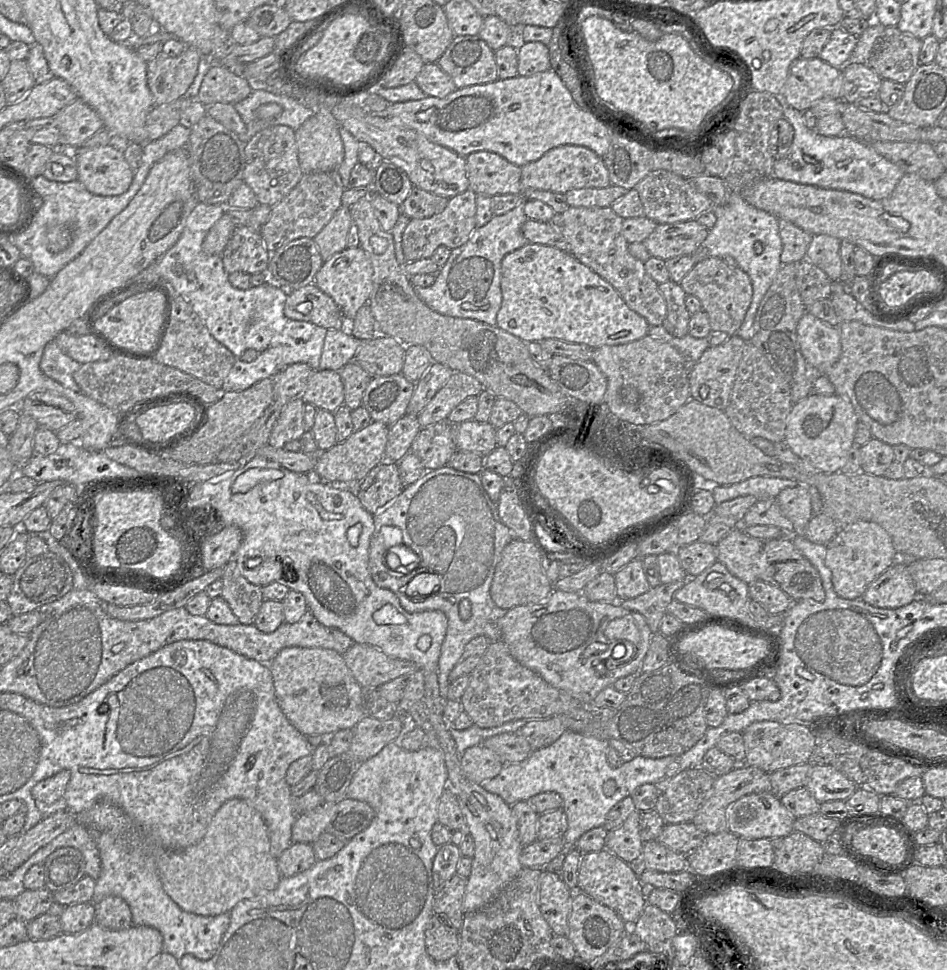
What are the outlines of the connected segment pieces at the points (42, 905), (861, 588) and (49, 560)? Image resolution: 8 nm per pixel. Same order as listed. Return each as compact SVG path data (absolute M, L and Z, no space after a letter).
M47 888L26 890L14 900L15 918L27 923L46 914L55 902L54 893Z
M856 521L841 527L826 545L825 564L831 571L832 583L838 596L844 599L861 598L868 586L898 561L891 536L879 524Z
M48 551L39 556L27 558L13 574L13 585L6 599L11 616L38 610L41 606L63 597L72 589L72 586L72 571L60 555Z

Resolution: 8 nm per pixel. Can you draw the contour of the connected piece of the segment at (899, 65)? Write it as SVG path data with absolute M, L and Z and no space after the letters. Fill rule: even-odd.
M885 27L871 49L867 65L882 80L888 79L905 84L919 66L919 53L921 47L921 39L903 33L897 27Z

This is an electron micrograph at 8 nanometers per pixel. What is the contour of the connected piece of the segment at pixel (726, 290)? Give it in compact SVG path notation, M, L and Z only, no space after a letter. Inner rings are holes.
M722 257L699 258L680 282L686 294L696 296L708 315L711 333L737 334L753 296L749 275L738 265L729 265Z

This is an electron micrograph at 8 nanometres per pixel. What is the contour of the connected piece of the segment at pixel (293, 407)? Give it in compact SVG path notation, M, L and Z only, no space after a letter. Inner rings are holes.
M302 397L290 400L283 410L271 432L269 445L274 448L283 448L284 445L301 438L305 433L304 404Z

